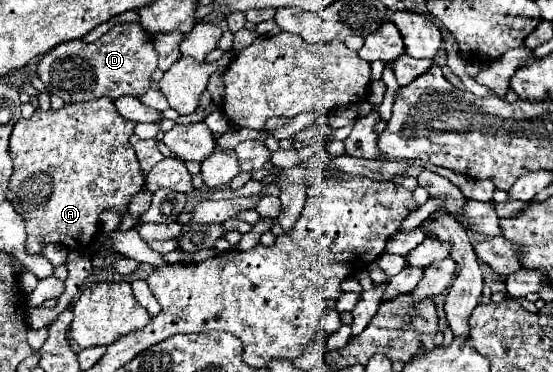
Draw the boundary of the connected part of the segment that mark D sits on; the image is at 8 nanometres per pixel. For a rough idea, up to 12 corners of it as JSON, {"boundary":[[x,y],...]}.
{"boundary":[[138,23],[38,61],[64,103],[140,97],[158,67]]}

